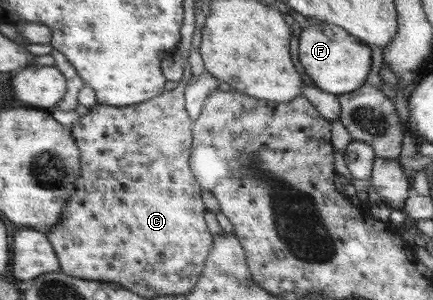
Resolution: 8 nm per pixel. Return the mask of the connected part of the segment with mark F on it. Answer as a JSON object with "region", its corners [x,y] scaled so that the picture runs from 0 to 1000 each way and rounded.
{"region":[[[727,70],[697,97],[691,117],[691,203],[732,293],[785,320],[829,297],[852,237],[857,237],[857,163],[829,143],[824,127],[806,117],[797,97],[771,80],[727,83]]]}

